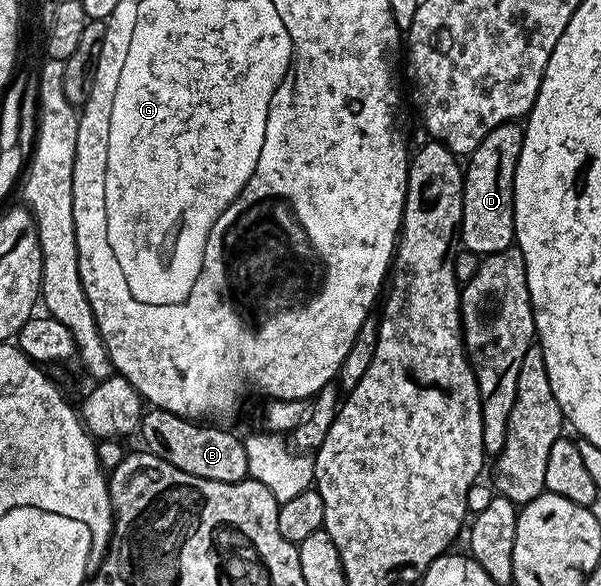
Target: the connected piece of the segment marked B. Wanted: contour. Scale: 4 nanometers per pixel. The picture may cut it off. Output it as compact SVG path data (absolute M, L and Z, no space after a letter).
M156 407L147 409L141 419L139 435L149 453L173 464L182 472L220 483L238 483L248 478L249 464L244 441L216 424L203 424Z

